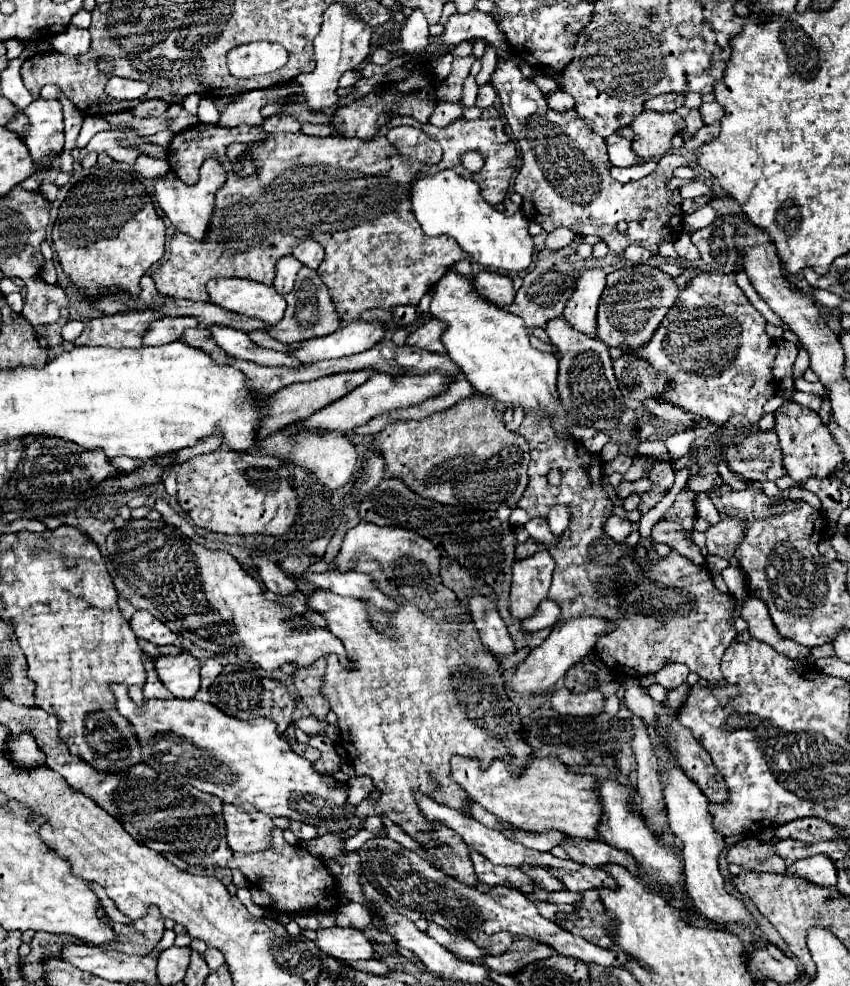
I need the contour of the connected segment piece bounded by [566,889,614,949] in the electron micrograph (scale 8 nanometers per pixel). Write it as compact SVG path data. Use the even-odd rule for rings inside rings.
M588 889L586 893L582 893L580 903L576 905L576 917L566 923L568 923L566 929L588 939L598 947L606 949L614 947L612 941L608 941L608 935L604 933L604 925L608 925L608 913L604 913L596 889Z

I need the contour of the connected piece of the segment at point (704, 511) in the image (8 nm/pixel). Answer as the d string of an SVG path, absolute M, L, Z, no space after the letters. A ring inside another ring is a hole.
M696 495L694 501L696 501L696 513L698 513L698 517L706 519L708 523L718 523L720 521L720 515L718 515L718 511L712 505L712 501L710 501L708 495Z

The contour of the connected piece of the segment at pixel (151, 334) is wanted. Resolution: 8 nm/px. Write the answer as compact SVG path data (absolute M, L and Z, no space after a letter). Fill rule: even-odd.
M160 317L150 323L142 341L144 345L164 345L180 339L180 333L188 327L196 327L198 321L194 317Z

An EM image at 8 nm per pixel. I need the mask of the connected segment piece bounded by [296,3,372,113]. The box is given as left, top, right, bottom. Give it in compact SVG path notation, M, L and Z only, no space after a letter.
M332 3L324 11L324 21L322 29L314 39L314 59L316 59L316 69L310 73L302 73L296 77L296 81L304 91L304 101L310 107L312 113L322 111L326 107L336 105L338 101L338 79L342 77L344 71L350 69L360 69L362 61L370 53L370 37L372 29L368 23L364 23L348 5L342 3Z

